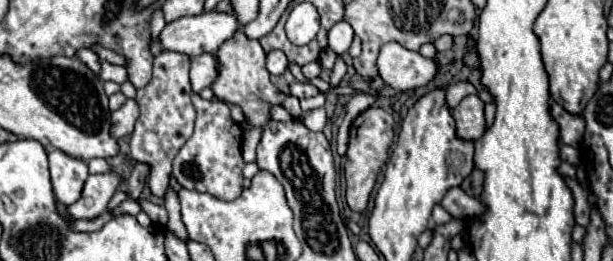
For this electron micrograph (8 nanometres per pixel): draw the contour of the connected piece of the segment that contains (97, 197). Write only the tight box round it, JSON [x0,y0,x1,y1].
[67,172,121,220]

